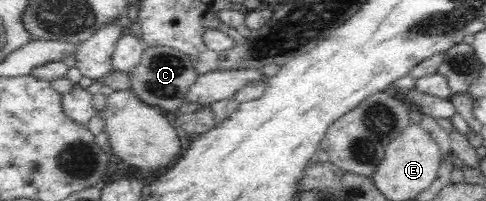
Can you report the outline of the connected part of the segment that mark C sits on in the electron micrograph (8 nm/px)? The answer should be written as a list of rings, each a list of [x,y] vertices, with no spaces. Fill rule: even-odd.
[[[147,46],[138,65],[124,72],[128,73],[128,79],[130,79],[130,93],[142,100],[144,104],[162,107],[171,114],[183,105],[183,94],[199,75],[194,71],[190,56],[170,46]]]

